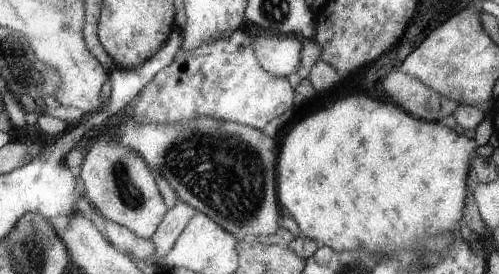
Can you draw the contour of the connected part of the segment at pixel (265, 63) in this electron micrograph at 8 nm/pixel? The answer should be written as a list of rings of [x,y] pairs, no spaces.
[[[295,36],[253,38],[253,52],[265,72],[277,78],[295,80],[295,72],[301,66],[301,38]]]

